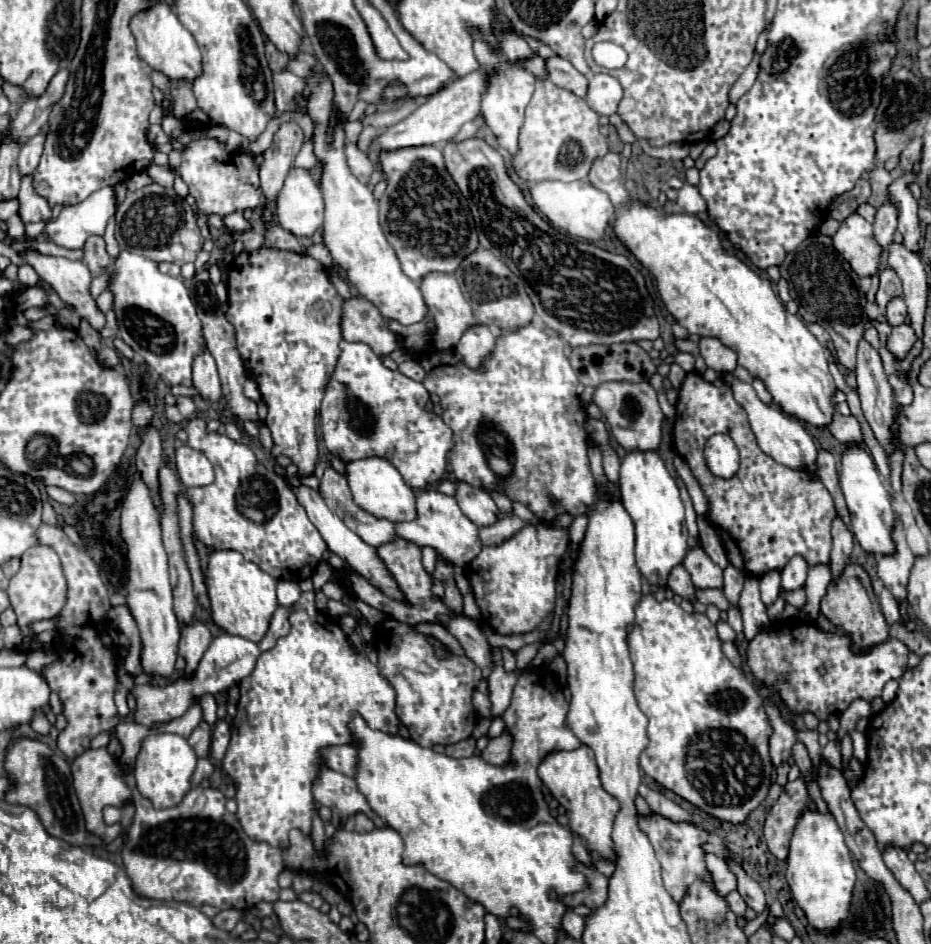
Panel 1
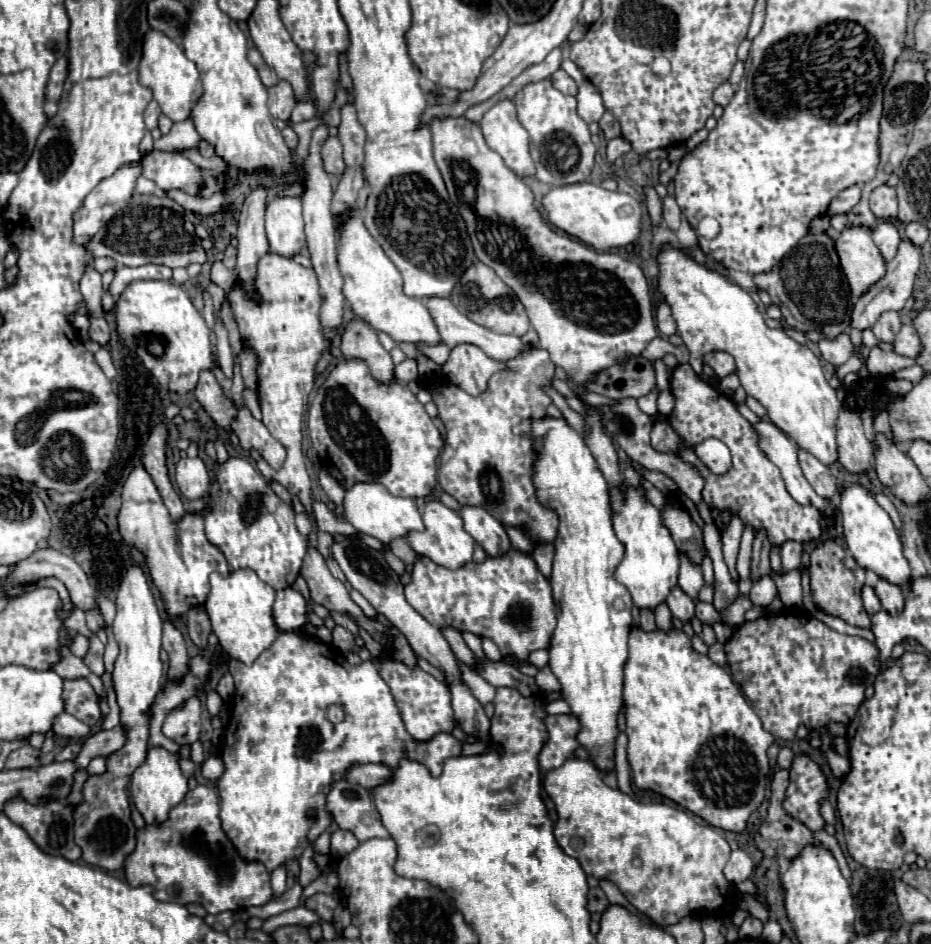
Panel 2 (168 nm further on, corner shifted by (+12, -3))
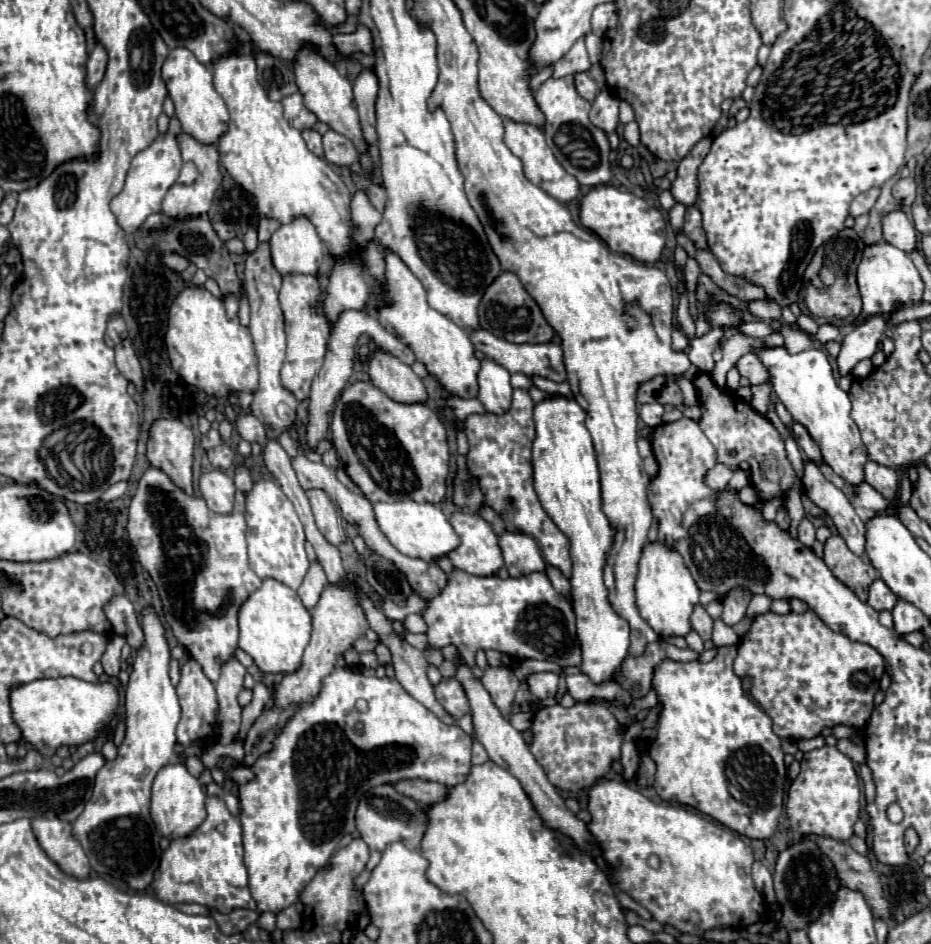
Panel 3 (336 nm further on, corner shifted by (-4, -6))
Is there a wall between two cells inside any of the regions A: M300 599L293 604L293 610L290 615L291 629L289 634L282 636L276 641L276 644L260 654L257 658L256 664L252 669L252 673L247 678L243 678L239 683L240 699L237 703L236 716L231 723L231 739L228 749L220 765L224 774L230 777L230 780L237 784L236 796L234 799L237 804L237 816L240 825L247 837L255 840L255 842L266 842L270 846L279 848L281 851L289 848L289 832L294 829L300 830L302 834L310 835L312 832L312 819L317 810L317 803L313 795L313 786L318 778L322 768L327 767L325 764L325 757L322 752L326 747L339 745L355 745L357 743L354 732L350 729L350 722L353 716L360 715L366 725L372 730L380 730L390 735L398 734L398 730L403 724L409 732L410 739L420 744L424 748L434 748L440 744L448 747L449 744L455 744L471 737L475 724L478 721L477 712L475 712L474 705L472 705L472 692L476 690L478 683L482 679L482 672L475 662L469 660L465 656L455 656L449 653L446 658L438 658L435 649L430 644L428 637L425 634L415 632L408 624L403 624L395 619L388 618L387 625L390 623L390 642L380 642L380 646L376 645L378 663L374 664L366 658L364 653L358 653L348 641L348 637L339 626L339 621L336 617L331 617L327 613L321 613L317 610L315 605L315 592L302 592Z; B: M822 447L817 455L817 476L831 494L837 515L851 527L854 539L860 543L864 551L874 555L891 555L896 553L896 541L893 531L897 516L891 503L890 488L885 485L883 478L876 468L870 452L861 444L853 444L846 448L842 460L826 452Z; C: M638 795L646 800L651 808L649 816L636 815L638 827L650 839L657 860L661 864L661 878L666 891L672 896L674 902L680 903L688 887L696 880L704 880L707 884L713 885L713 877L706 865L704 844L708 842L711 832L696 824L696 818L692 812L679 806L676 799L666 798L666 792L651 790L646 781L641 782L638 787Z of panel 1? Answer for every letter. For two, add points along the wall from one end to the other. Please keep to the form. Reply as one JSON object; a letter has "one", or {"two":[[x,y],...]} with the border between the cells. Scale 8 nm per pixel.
{"A":{"two":[[377,664],[379,672],[395,692],[395,713],[401,723]]},"B":{"two":[[838,460],[837,475],[849,514],[849,524]]},"C":{"two":[[651,811],[656,811],[674,821],[690,821],[695,824]]}}

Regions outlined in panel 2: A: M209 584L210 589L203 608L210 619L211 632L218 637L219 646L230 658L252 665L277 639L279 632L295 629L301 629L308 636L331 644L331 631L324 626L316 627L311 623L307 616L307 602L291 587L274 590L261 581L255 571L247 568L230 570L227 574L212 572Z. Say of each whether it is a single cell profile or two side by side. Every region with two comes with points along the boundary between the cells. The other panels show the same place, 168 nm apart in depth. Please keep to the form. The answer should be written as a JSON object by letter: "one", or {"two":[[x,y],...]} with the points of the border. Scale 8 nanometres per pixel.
{"A":{"two":[[277,590],[272,604],[272,618],[278,632]]}}

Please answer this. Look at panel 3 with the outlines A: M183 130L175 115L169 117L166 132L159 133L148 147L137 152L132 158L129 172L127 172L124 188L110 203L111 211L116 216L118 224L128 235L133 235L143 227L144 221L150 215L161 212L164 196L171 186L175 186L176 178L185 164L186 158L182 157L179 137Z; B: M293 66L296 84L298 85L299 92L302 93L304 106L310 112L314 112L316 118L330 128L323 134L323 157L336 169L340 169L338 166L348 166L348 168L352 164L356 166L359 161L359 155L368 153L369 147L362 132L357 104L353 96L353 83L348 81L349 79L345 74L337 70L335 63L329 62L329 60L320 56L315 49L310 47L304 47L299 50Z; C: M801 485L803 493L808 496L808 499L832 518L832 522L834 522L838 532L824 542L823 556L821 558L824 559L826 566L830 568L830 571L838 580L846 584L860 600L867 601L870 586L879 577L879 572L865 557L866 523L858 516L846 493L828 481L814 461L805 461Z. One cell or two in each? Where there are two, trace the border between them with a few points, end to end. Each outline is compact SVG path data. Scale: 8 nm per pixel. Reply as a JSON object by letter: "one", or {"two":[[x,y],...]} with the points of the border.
{"A":"one","B":{"two":[[330,129],[344,135],[359,154]]},"C":{"two":[[838,532],[845,541],[845,544],[854,553],[865,558]]}}

